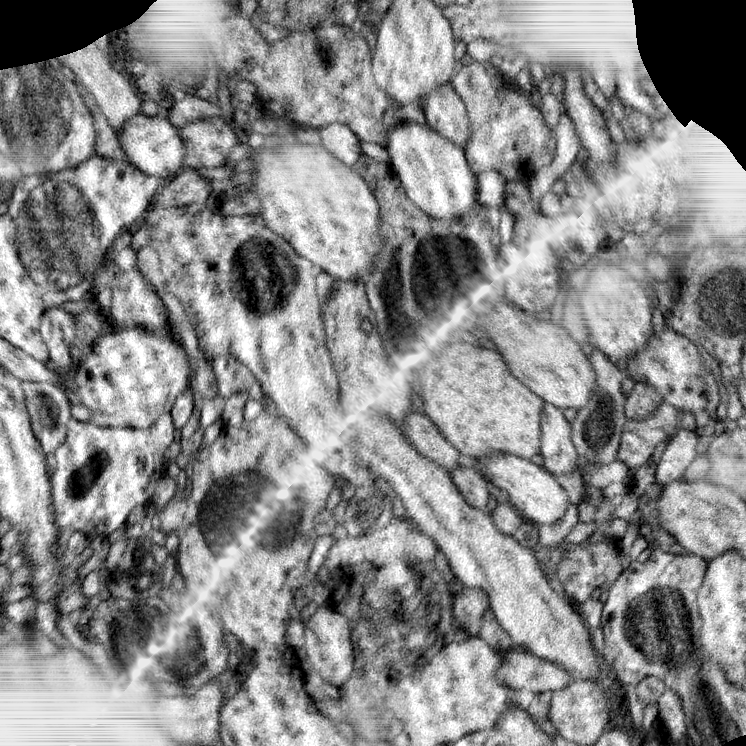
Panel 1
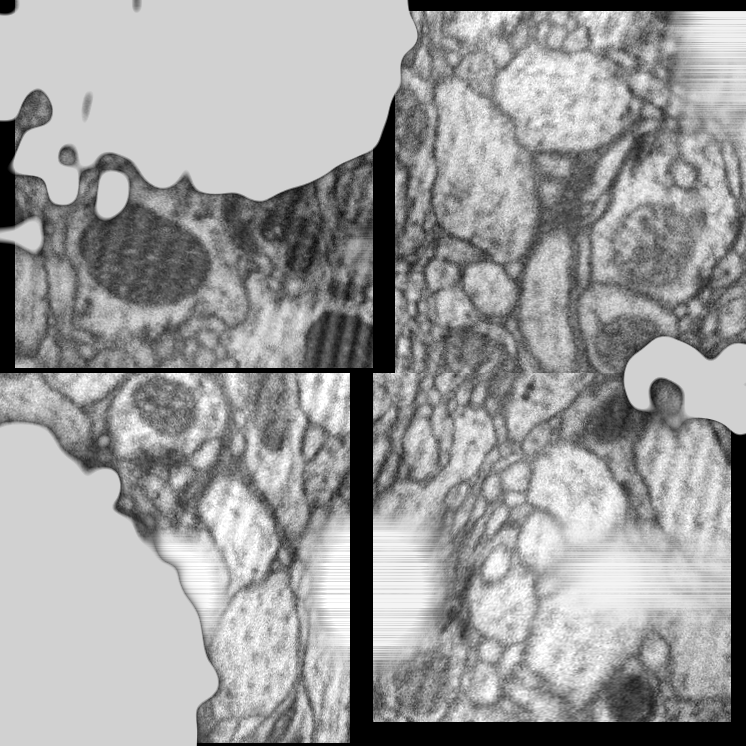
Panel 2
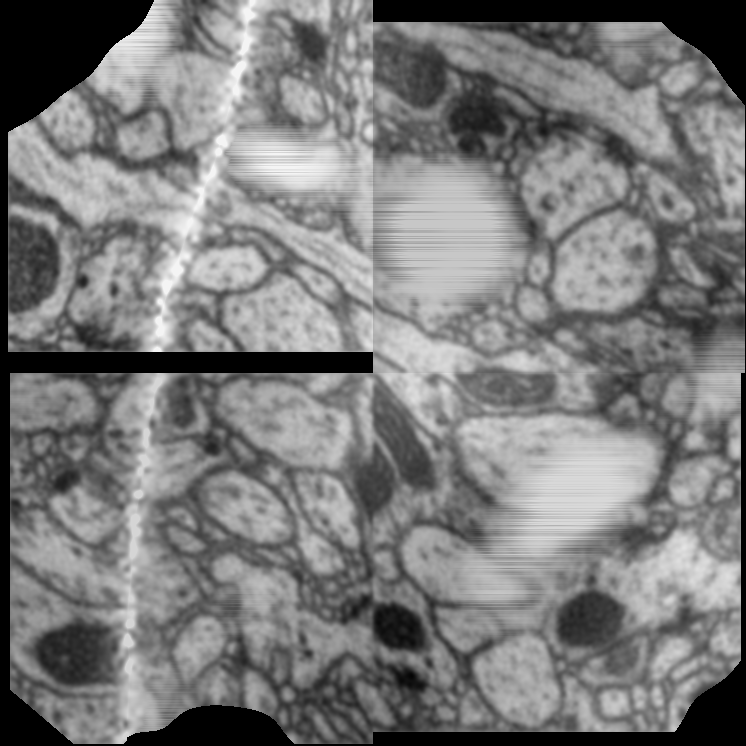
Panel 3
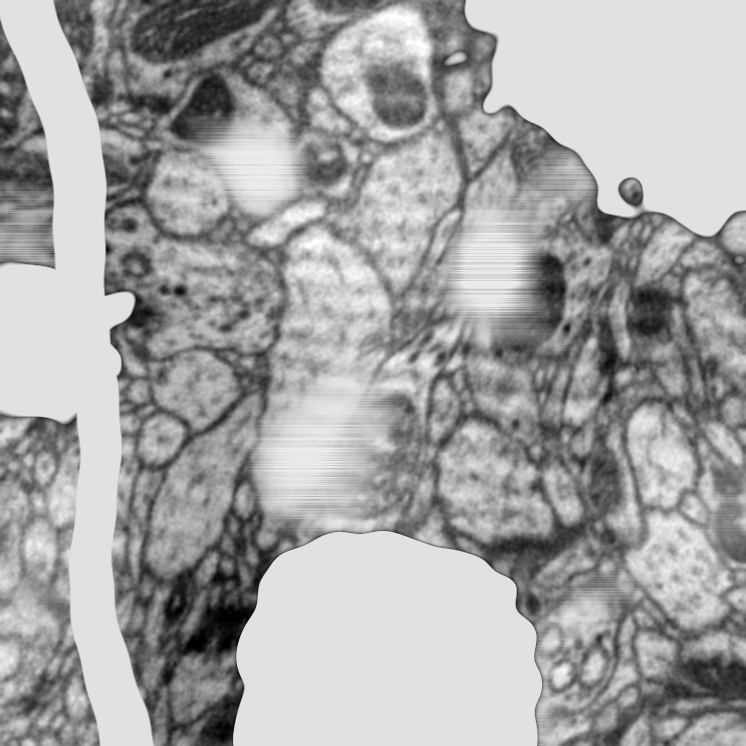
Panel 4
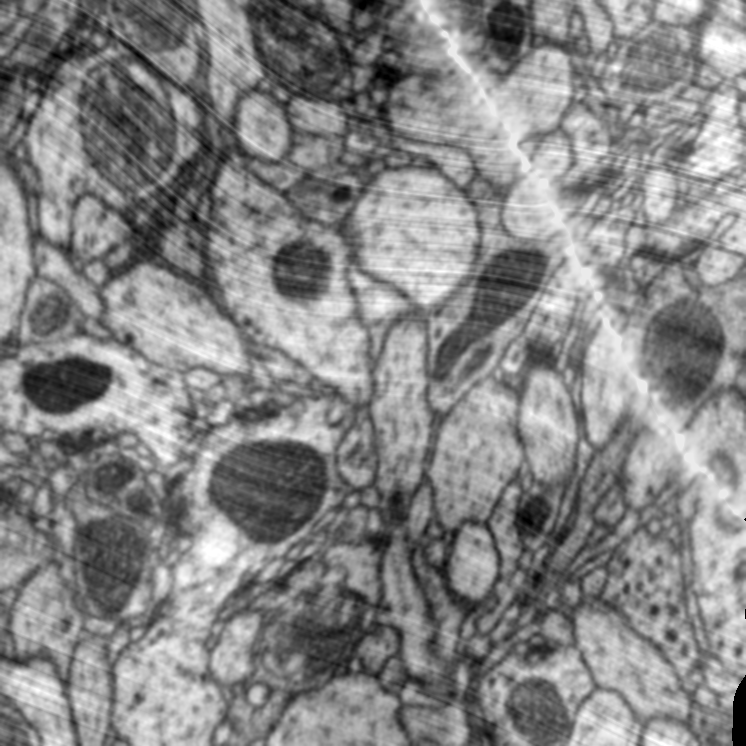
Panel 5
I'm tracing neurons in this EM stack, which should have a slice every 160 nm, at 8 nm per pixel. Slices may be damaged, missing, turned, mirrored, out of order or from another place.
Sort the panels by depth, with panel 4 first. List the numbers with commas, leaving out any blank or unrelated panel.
4, 2, 5, 1, 3

